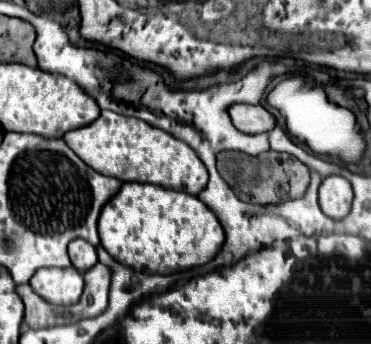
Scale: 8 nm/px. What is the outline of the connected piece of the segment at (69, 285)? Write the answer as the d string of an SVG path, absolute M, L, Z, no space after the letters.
M74 266L42 268L30 278L30 286L46 302L52 302L56 306L70 306L80 300L84 280Z

